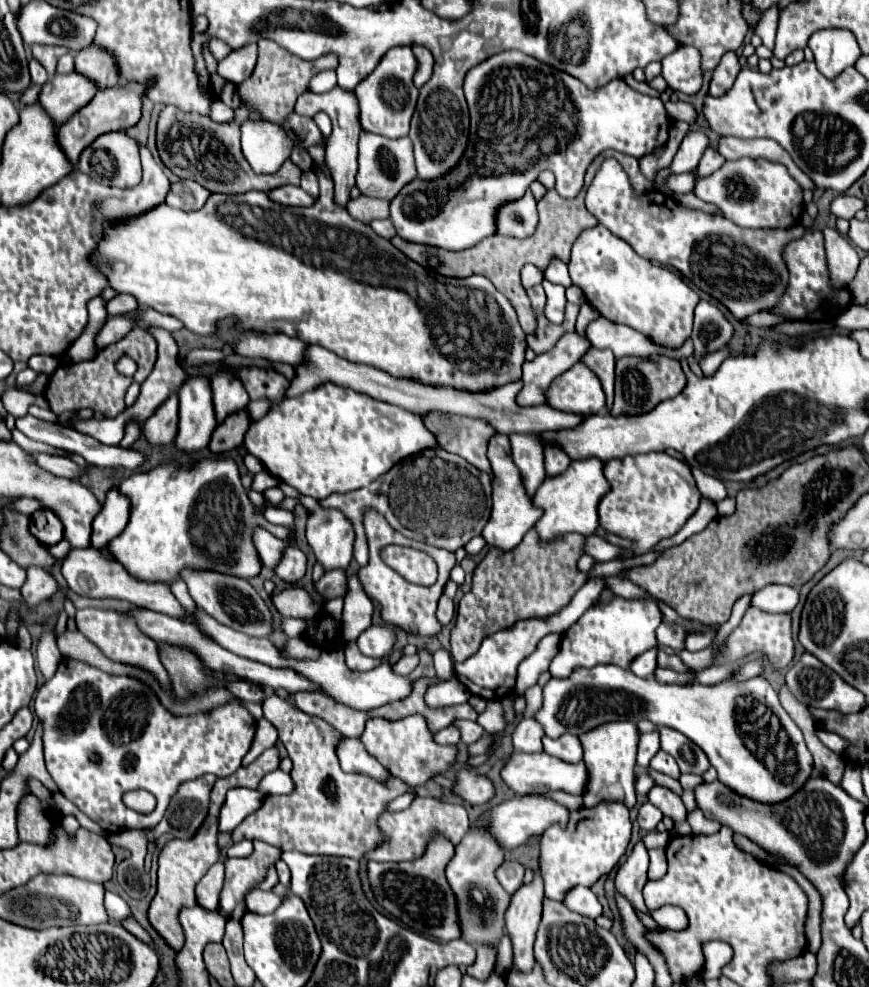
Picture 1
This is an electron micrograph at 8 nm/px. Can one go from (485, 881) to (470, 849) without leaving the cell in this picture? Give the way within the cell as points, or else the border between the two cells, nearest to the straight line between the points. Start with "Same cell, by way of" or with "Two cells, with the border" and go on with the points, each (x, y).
Same cell, by way of (469, 868)

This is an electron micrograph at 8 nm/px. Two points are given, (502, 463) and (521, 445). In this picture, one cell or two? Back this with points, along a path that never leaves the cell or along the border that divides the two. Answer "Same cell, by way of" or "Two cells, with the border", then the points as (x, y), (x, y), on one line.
Two cells, with the border (509, 437), (512, 460), (520, 471), (527, 495), (531, 497)

